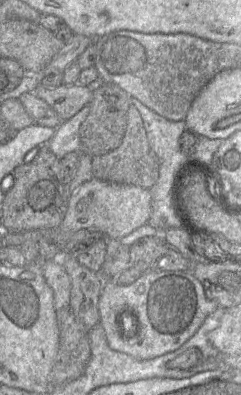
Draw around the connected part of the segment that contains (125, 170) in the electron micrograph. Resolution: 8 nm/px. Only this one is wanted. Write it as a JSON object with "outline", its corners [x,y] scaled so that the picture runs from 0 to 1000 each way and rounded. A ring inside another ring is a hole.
{"outline":[[[544,263],[531,276],[527,324],[498,370],[432,392],[382,397],[378,418],[390,451],[411,456],[606,478],[651,461],[664,405],[614,359],[589,296],[560,268]]]}

